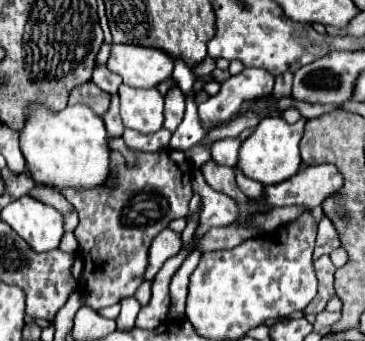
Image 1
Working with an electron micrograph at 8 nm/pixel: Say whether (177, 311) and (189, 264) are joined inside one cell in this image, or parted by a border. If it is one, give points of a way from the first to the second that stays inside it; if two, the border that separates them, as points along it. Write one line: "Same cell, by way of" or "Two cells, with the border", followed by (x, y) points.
Same cell, by way of (175, 291)

